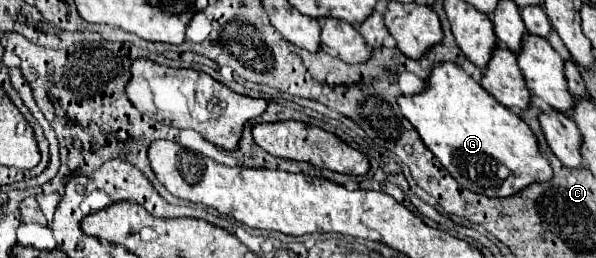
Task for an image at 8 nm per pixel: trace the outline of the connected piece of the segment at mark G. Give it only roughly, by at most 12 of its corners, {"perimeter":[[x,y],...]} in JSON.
{"perimeter":[[456,63],[398,105],[448,173],[548,183],[532,129]]}

